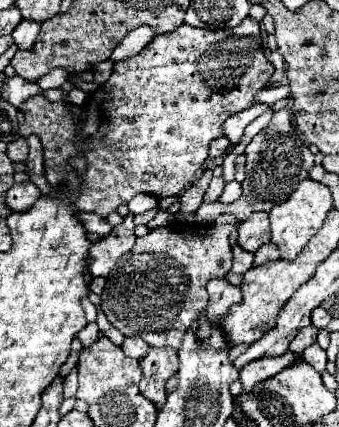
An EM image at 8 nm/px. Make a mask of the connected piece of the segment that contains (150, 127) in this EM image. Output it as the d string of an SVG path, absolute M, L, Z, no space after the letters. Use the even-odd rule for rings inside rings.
M250 16L240 26L218 32L182 24L174 32L158 34L140 54L116 62L110 80L92 92L84 104L84 122L78 122L64 102L48 102L44 96L34 96L24 102L20 108L24 114L20 136L26 138L36 134L40 138L44 148L44 176L50 186L64 190L74 190L80 186L76 208L80 212L96 212L106 218L122 202L132 200L140 192L154 194L158 198L178 196L202 168L208 154L208 144L222 136L224 120L236 112L242 112L244 108L250 108L254 96L270 86L272 74L274 66L268 62L262 50L260 24ZM76 140L90 142L92 150L76 150ZM80 154L84 154L88 162L82 184L68 164L72 156Z

